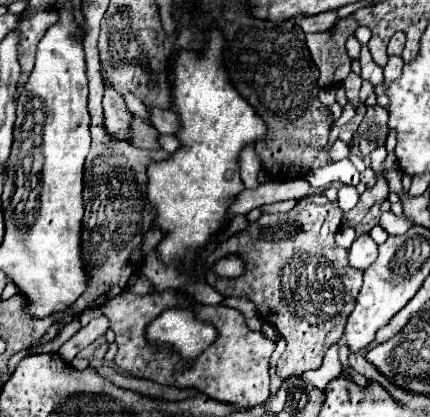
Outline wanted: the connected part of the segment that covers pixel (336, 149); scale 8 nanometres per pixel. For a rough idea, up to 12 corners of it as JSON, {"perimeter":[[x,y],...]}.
{"perimeter":[[340,139],[330,149],[332,161],[344,159],[350,145]]}

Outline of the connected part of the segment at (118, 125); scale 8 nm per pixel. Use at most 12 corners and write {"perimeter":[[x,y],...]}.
{"perimeter":[[104,85],[104,123],[126,139],[130,115],[122,95]]}

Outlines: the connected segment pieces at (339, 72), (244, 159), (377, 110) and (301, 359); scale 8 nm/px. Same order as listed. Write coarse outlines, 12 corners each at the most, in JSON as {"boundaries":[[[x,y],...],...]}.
{"boundaries":[[[350,15],[324,33],[306,35],[320,87],[350,73],[345,43],[357,22]],[[252,147],[240,155],[246,189],[260,185],[260,161]],[[366,107],[356,133],[362,153],[384,145],[388,137],[388,111]],[[324,193],[222,241],[244,275],[206,283],[278,327],[280,379],[322,365],[362,271]]]}

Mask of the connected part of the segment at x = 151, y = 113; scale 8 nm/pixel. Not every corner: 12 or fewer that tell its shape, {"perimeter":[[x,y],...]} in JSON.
{"perimeter":[[148,107],[152,127],[172,135],[178,117],[172,111]]}

